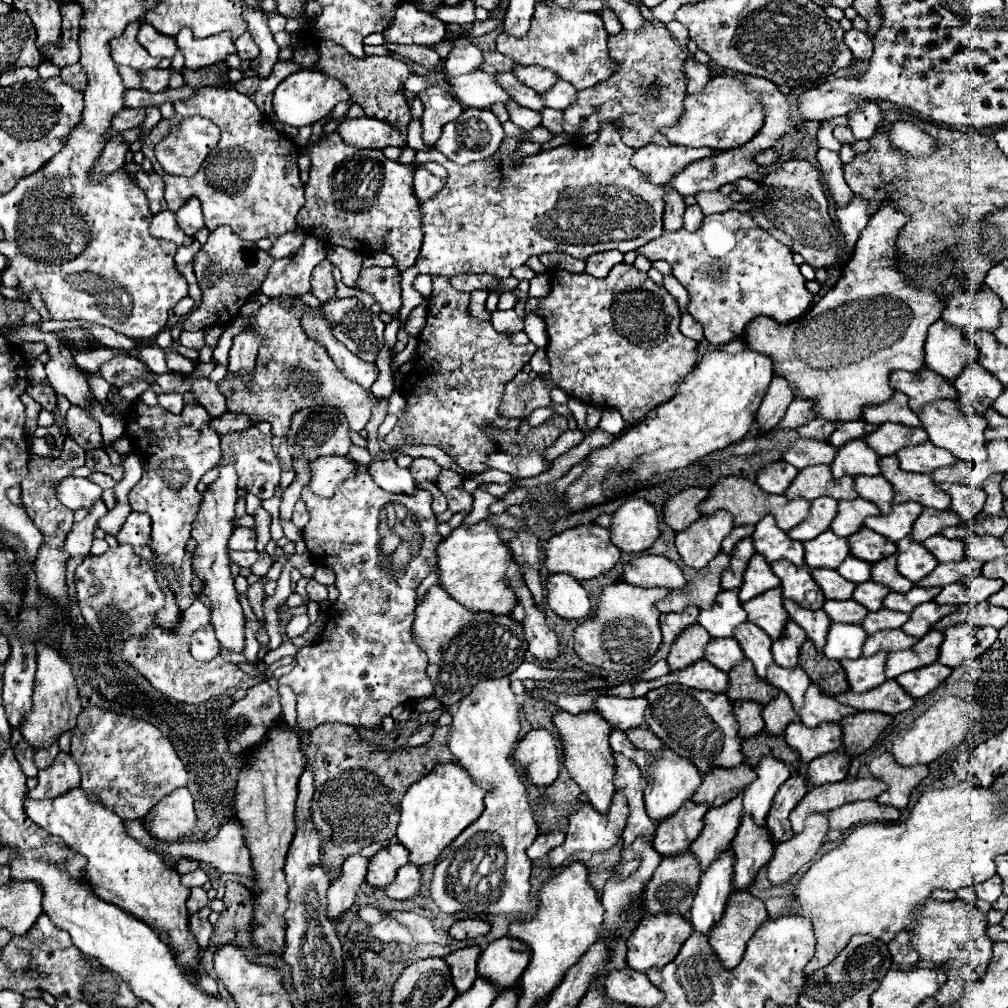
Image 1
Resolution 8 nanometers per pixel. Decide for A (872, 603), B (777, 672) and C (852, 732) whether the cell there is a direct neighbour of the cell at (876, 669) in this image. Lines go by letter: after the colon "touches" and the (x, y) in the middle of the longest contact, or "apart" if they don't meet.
A: apart
B: apart
C: apart

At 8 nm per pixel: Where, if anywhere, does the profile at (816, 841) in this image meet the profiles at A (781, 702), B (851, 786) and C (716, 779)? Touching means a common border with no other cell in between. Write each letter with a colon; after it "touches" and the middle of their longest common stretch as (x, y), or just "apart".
A: apart
B: touches (806, 818)
C: apart

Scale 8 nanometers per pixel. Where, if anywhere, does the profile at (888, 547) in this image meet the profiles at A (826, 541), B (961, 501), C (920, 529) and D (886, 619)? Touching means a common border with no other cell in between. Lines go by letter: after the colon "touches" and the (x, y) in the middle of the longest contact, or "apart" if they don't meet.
A: touches (848, 545)
B: apart
C: apart
D: apart

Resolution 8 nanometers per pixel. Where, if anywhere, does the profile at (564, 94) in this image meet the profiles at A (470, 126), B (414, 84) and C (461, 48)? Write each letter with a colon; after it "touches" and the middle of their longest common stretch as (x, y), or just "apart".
A: apart
B: apart
C: apart

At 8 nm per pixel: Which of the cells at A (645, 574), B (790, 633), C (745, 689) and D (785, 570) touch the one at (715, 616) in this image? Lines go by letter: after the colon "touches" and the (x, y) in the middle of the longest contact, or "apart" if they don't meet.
A: apart
B: apart
C: apart
D: apart

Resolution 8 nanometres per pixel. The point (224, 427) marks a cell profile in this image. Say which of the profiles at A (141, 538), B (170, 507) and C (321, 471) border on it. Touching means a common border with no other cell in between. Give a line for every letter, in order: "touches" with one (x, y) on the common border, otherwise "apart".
A: apart
B: touches (211, 427)
C: apart

